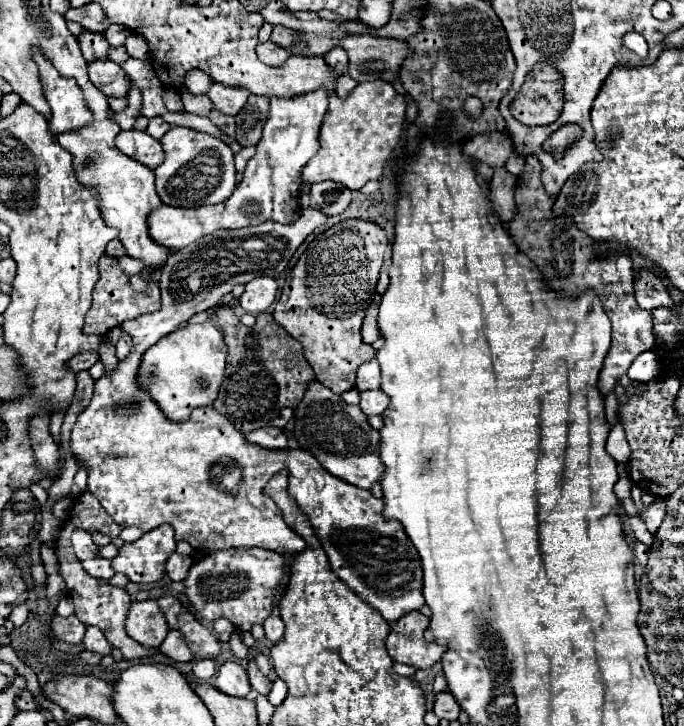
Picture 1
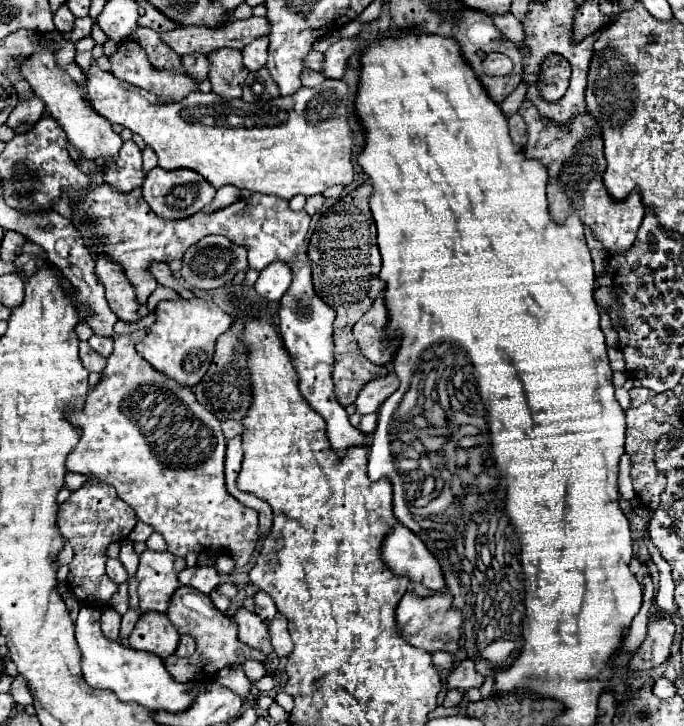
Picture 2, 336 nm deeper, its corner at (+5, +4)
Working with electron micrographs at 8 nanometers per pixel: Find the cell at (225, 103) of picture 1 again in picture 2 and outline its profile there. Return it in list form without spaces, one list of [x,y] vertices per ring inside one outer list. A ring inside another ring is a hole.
[[[222,48],[218,52],[210,52],[206,58],[210,62],[208,80],[212,84],[212,92],[222,98],[240,98],[242,84],[248,76],[246,66],[242,64],[242,52]]]

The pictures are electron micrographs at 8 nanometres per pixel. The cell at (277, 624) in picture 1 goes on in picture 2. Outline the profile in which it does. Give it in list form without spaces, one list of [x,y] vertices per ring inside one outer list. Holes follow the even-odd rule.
[[[258,592],[258,594],[254,596],[254,602],[256,602],[254,612],[256,612],[256,614],[258,614],[266,624],[268,624],[268,622],[278,614],[274,600],[272,600],[266,592]]]

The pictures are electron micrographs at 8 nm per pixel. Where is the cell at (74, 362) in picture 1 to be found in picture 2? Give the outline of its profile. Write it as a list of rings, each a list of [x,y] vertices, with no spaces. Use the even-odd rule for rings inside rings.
[[[92,336],[90,340],[88,340],[88,344],[92,346],[92,350],[94,352],[98,352],[100,356],[104,356],[104,358],[108,358],[110,354],[112,354],[112,338],[104,338],[104,336]]]

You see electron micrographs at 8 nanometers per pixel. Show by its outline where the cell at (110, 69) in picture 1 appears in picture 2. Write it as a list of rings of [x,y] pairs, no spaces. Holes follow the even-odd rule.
[[[90,36],[76,42],[76,64],[78,64],[82,70],[90,68],[90,64],[94,62],[94,58],[92,58],[92,48],[94,48],[94,40],[92,40]]]

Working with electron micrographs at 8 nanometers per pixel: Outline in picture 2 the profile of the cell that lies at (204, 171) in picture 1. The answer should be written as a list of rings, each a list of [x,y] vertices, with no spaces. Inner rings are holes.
[[[156,166],[146,174],[146,182],[142,184],[142,196],[150,204],[150,208],[158,216],[170,218],[170,220],[188,218],[200,212],[204,206],[208,206],[214,200],[214,194],[216,194],[216,188],[208,180],[202,180],[202,176],[198,176],[198,172],[192,172],[190,168],[166,172],[164,168]]]

